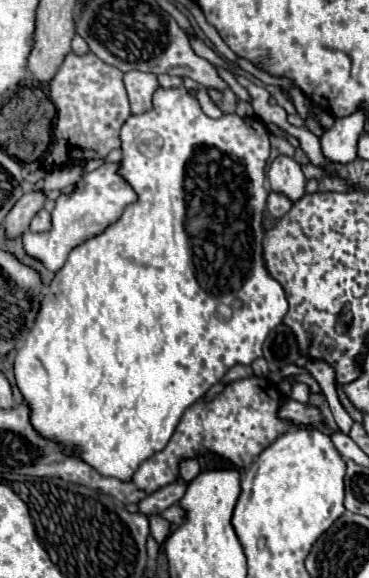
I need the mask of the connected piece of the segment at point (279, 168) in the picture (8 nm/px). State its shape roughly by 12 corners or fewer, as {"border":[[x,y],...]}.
{"border":[[278,156],[268,182],[294,202],[304,196],[306,178],[290,156]]}

